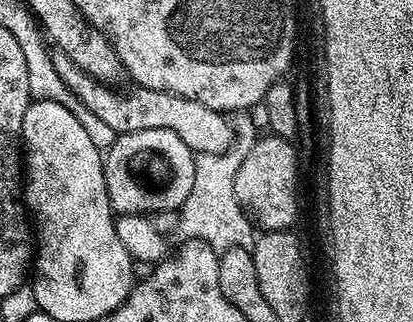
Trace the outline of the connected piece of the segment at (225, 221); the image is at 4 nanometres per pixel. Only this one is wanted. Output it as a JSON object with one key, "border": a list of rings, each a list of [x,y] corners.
{"border":[[[239,113],[234,116],[233,130],[235,136],[231,147],[220,155],[196,155],[197,189],[191,192],[184,206],[179,208],[180,223],[177,235],[180,240],[196,239],[205,241],[216,251],[224,251],[230,247],[254,247],[256,228],[237,201],[235,178],[237,169],[241,169],[241,161],[245,161],[245,153],[253,149],[257,132],[250,114]]]}

